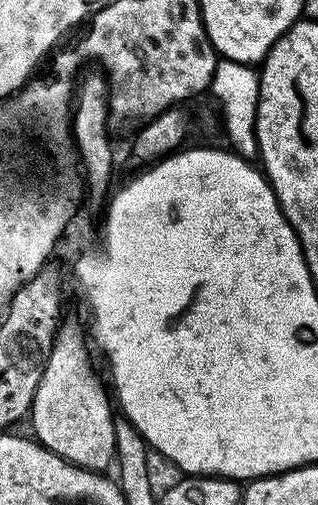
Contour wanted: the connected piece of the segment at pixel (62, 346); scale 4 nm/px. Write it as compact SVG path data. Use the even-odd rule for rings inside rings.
M67 320L59 325L56 338L52 342L52 350L46 356L44 373L33 396L30 411L31 435L41 446L49 448L66 462L77 464L79 468L104 470L108 463L113 463L116 455L114 410L108 405L103 382L92 369L92 356L88 353L88 340L83 336L83 326L76 320Z

